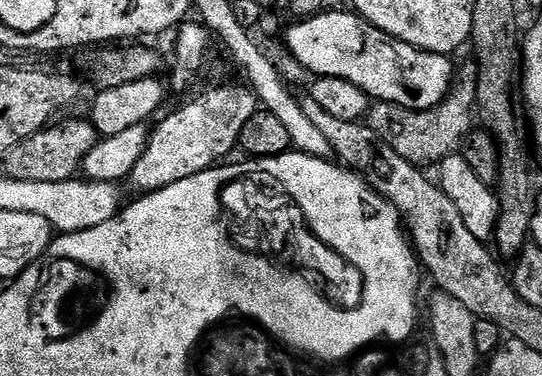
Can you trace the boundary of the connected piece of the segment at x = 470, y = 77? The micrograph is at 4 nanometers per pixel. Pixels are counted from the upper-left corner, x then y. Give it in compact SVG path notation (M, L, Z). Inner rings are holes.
M468 63L461 73L459 70L452 88L448 90L447 97L440 105L436 105L433 109L407 109L389 101L376 101L366 114L366 124L372 128L374 135L378 135L378 139L385 141L390 147L394 147L394 151L398 151L398 155L402 155L402 159L421 167L429 167L428 165L436 167L447 156L455 154L463 146L464 138L473 132L475 112L476 67L475 64Z

